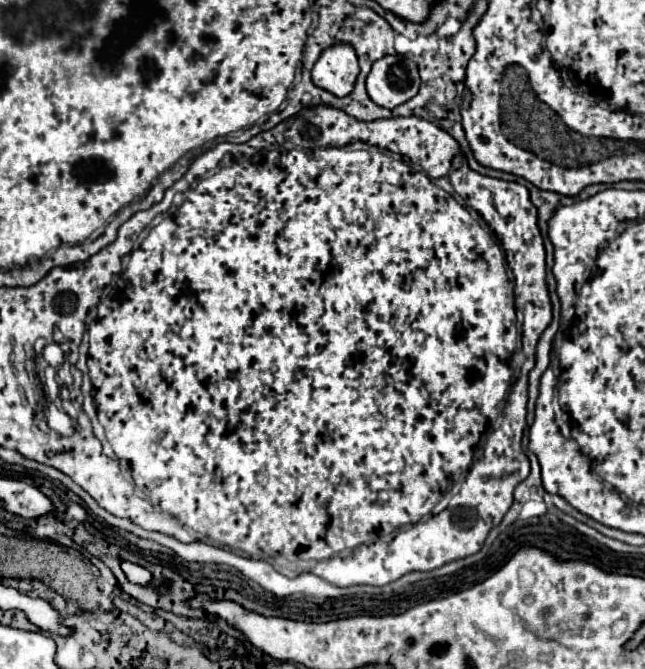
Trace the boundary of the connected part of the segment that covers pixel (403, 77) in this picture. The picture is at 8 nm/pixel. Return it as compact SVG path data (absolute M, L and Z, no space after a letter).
M383 56L367 76L369 98L383 108L395 108L419 92L417 64L405 56Z

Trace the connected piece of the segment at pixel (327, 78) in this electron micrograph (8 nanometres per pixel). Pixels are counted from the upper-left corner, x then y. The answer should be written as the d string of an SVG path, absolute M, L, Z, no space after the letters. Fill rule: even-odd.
M335 44L327 48L311 70L313 84L339 98L351 94L357 74L357 54L347 44Z

